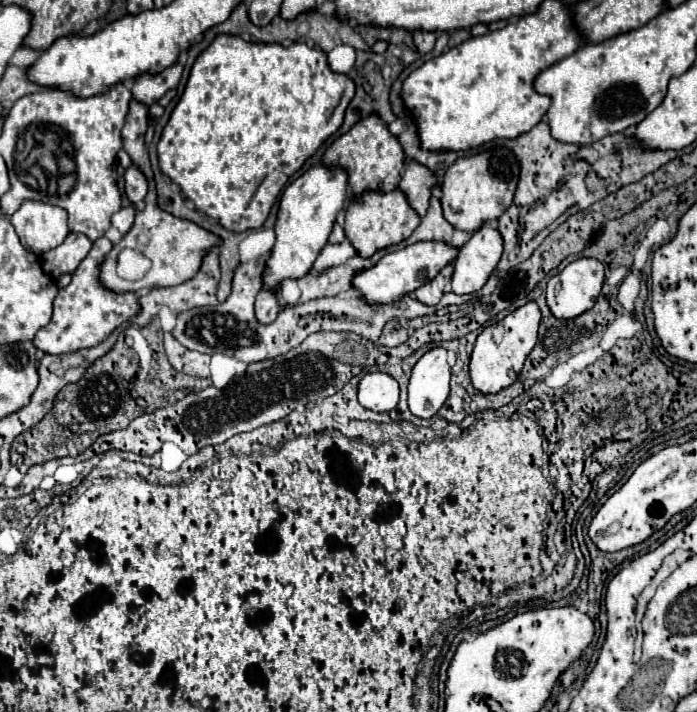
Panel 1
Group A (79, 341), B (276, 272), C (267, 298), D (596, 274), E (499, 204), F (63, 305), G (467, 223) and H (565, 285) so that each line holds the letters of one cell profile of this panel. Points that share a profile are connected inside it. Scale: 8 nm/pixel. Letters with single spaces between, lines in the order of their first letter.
A F
B
C
D H
E G

